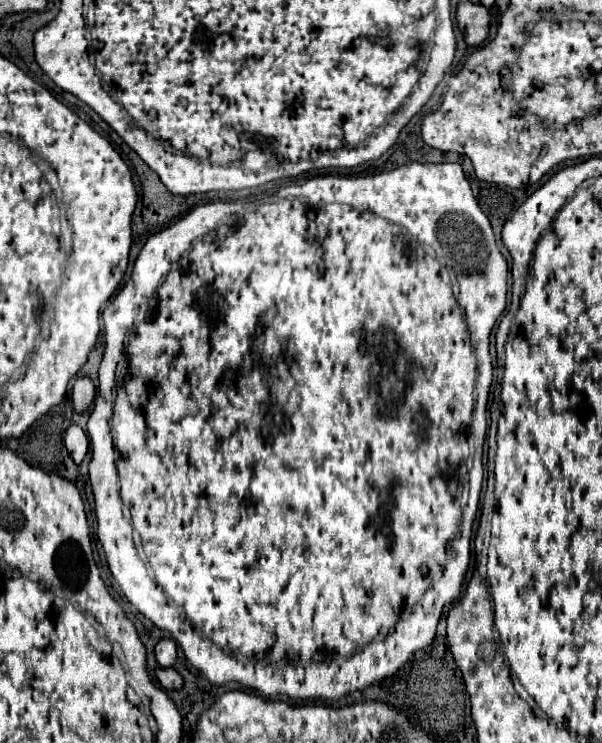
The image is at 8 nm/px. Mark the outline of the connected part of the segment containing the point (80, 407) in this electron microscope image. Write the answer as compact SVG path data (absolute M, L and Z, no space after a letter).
M79 376L73 384L73 390L71 390L71 400L73 400L73 406L77 412L83 412L89 408L89 404L93 402L95 398L95 386L91 382L89 376Z

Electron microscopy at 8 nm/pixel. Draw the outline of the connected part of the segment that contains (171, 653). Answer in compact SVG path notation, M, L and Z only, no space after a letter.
M163 638L159 640L159 644L155 646L155 658L159 662L159 666L163 668L169 668L175 664L175 658L177 658L177 646L171 638Z

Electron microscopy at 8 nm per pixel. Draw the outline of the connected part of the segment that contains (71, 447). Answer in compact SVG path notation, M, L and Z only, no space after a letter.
M73 424L73 426L67 428L67 432L65 432L65 448L71 454L71 458L73 458L75 464L81 464L81 460L89 452L87 434L77 424Z

